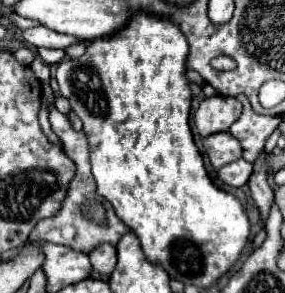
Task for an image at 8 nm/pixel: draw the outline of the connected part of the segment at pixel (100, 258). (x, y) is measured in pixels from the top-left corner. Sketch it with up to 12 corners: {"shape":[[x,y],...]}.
{"shape":[[113,244],[89,252],[93,270],[109,276],[117,264]]}

